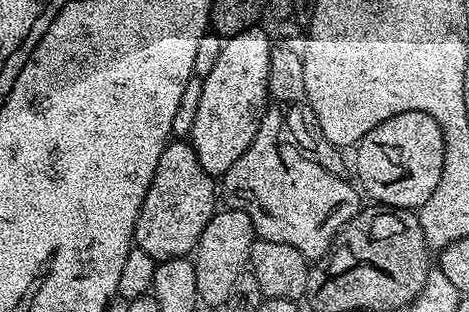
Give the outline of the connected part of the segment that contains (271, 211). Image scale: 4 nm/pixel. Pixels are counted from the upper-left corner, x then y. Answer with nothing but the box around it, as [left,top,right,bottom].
[220,108,362,260]

